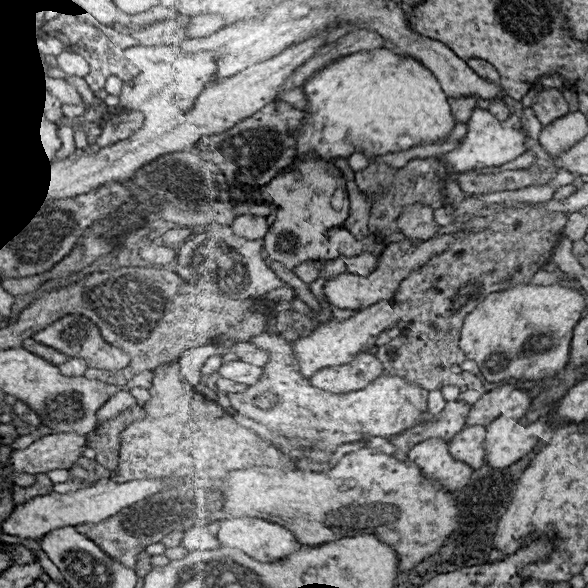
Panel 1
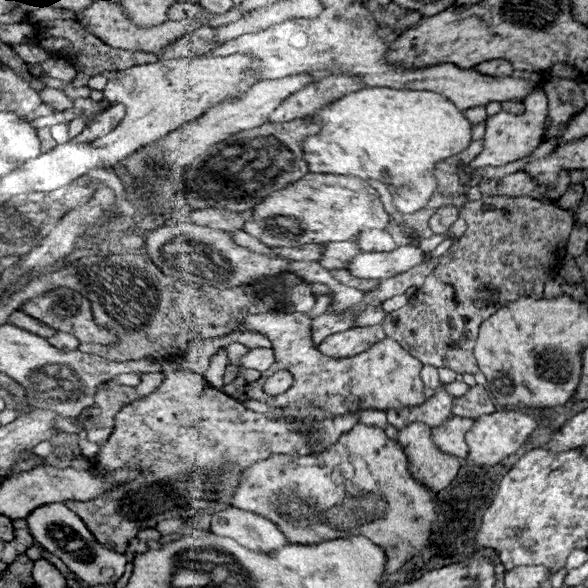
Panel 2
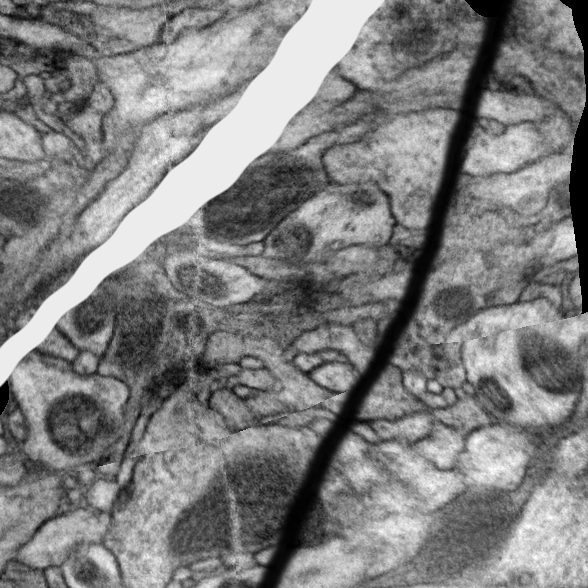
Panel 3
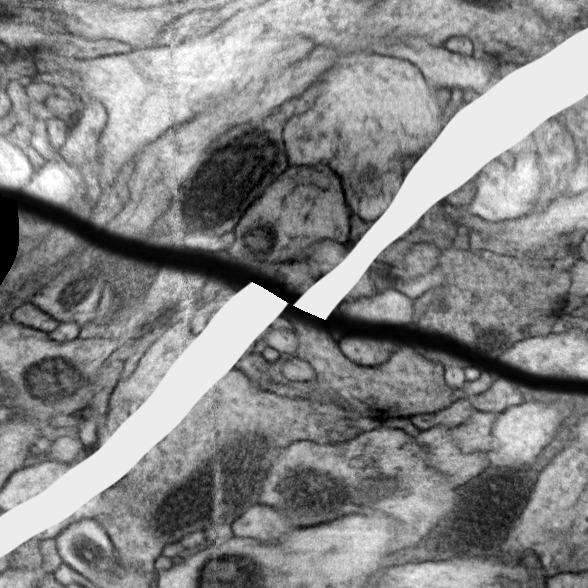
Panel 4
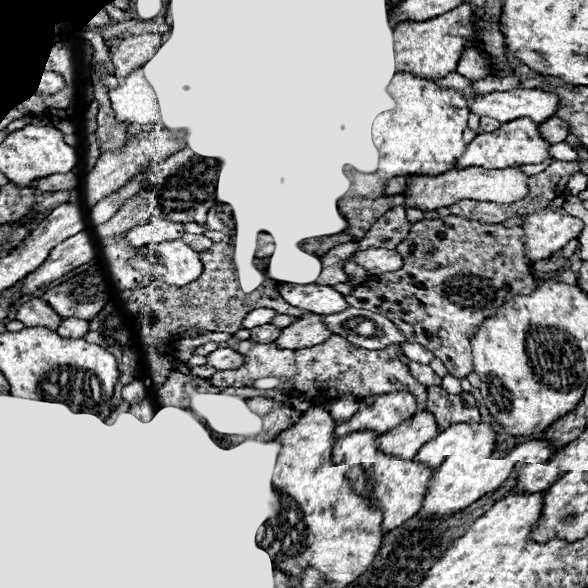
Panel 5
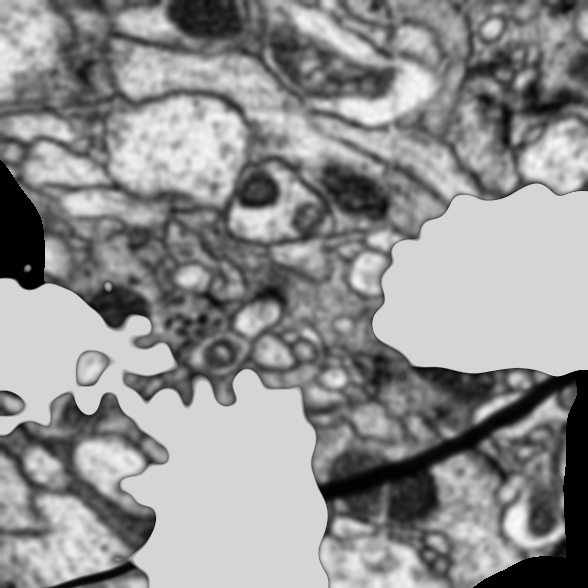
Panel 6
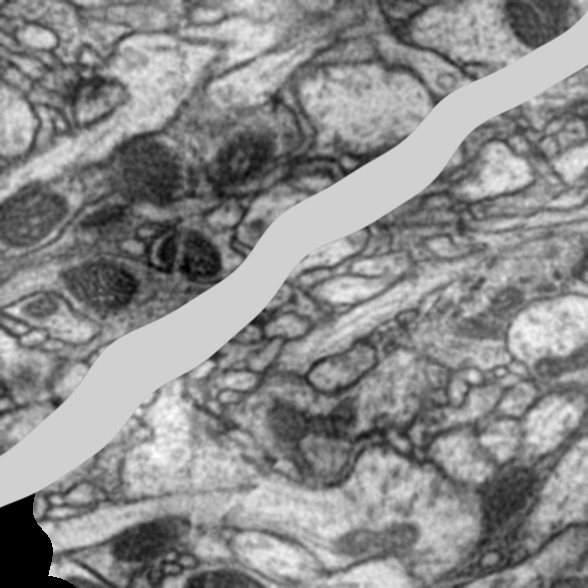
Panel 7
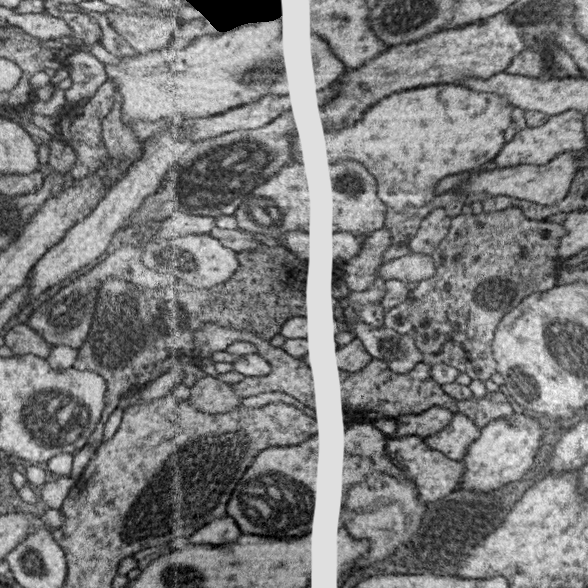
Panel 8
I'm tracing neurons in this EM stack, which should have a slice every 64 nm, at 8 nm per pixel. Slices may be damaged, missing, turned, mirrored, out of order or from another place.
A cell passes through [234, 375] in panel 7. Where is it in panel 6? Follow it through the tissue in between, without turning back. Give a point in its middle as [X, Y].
[335, 379]

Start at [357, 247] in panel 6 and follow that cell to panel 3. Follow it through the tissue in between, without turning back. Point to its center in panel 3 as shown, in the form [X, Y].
[272, 270]

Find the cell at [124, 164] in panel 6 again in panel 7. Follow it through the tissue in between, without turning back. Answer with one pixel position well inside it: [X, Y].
[357, 107]

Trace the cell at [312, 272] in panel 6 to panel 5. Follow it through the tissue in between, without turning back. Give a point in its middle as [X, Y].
[262, 245]

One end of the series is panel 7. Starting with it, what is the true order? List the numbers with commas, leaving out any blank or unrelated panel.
7, 1, 2, 4, 3, 8, 5, 6

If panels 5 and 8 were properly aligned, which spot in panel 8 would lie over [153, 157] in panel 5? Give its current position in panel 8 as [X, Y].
[172, 149]

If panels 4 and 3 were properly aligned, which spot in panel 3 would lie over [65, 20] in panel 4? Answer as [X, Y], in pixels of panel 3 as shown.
[84, 23]

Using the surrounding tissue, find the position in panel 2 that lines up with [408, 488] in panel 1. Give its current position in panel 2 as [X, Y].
[402, 477]

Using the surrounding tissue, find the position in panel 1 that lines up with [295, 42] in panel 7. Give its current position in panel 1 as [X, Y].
[296, 41]

